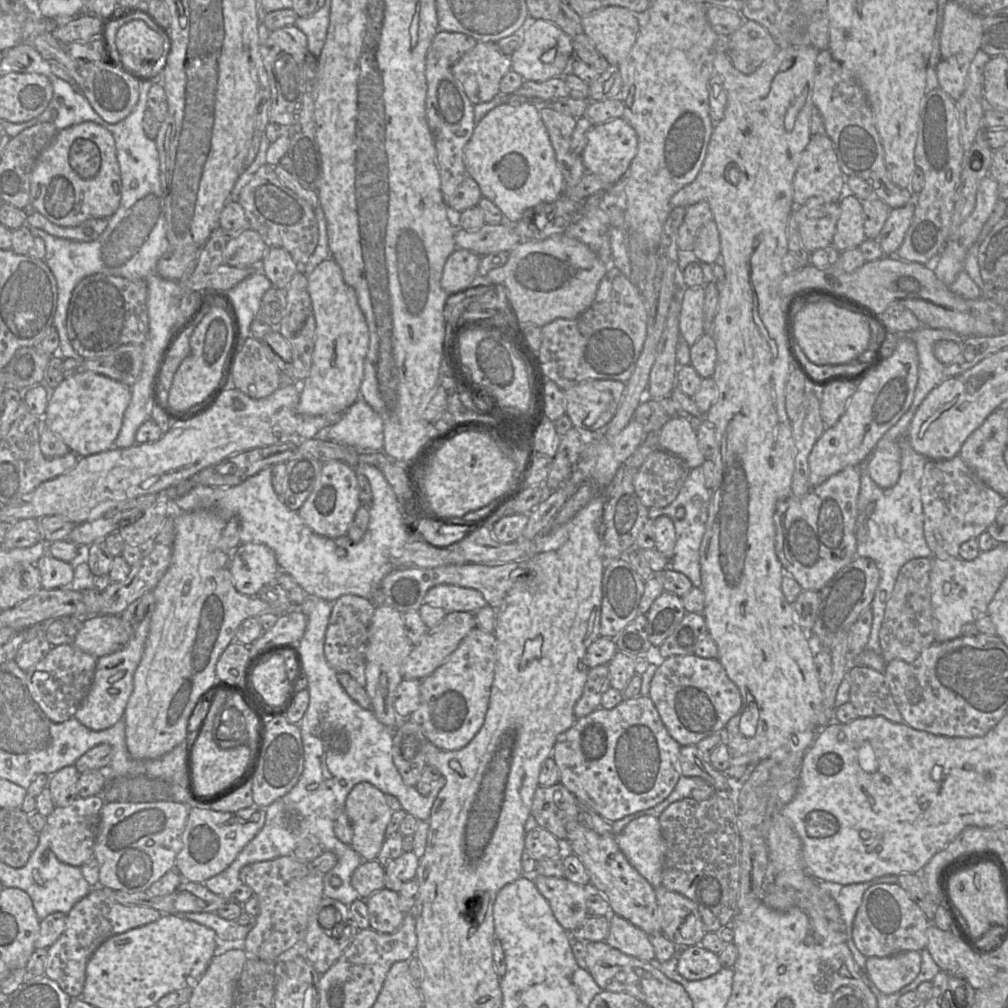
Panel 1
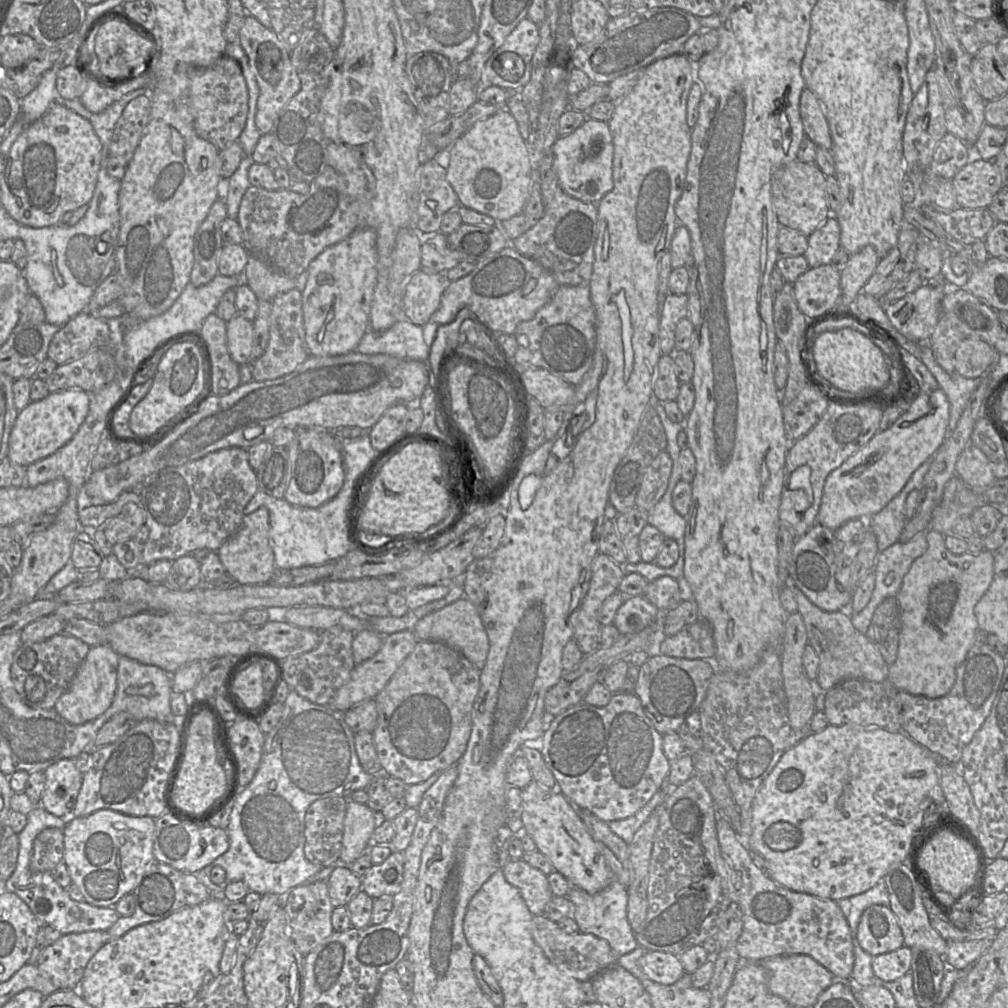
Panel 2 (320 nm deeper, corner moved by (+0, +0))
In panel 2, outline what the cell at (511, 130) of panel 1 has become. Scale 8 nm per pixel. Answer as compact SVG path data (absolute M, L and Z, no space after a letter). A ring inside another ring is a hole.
M502 109L495 114L489 116L486 119L481 119L475 122L461 137L459 137L453 144L449 147L450 149L450 160L447 168L446 178L455 193L459 198L459 205L477 211L479 213L488 215L497 221L508 220L511 217L519 215L522 213L524 205L529 197L531 191L531 183L534 180L534 170L532 170L529 154L526 148L526 143L520 135L517 122L513 115L507 110ZM491 203L493 208L488 209L486 205Z

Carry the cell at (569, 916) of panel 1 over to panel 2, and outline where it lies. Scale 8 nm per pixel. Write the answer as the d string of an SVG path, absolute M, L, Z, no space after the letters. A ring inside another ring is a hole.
M522 859L509 860L502 867L502 873L505 880L519 890L530 913L542 915L553 897L547 875Z

